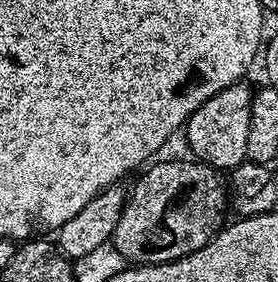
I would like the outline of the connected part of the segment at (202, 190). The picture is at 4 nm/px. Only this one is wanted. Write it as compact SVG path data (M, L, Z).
M197 160L189 161L155 161L137 175L139 178L135 180L134 187L129 187L112 239L113 246L118 249L120 256L126 258L127 263L153 264L187 258L192 252L204 248L204 244L208 244L208 240L222 229L224 225L222 213L227 213L228 210L227 183L223 175L208 163Z

